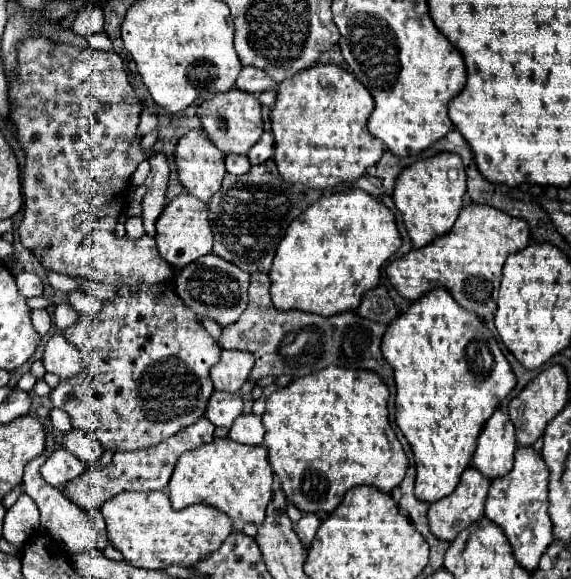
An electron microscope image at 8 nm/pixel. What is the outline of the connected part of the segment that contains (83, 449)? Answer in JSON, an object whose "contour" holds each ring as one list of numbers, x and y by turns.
{"contour":[[83,430,65,432,63,434,63,448,67,452,75,454,85,466,93,466,103,454,101,442,93,434,87,434]]}

